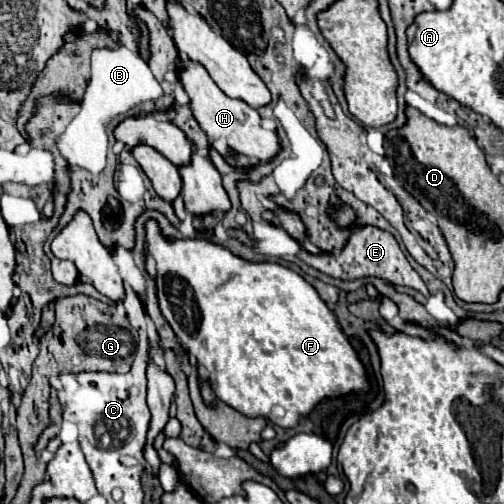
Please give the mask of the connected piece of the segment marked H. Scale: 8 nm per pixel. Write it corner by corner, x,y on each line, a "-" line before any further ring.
179,60
177,62
177,76
183,86
183,90
189,96
189,106
193,112
193,118
201,126
201,130
211,138
211,140
221,140
229,148
233,148
237,154
243,154
251,160
257,162
267,162
279,152
277,144
277,134
271,130
263,130
259,124
259,114
255,108
245,104
243,100
229,98
207,74
203,64
193,62
193,60

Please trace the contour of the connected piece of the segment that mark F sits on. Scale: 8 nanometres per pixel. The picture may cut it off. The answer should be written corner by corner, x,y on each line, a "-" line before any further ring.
149,218
145,222
145,242
147,242
149,256
155,260
155,284
157,284
157,298
161,304
161,314
165,316
169,326
173,328
175,336
183,344
183,348
197,358
199,366
203,366
207,370
205,374
207,374
217,398
223,400
225,404
237,408
245,416
263,416
281,428
293,428
293,426
297,426
299,418
303,414
309,414
313,410
313,406
317,402
321,402
325,396
343,396
349,392
365,392
369,388
365,368
359,362
347,336
337,326
335,314
325,306
325,302
319,298
315,288
303,276
293,272
291,268
281,266
281,264
273,264
273,262
249,262
249,260
233,254
229,248
215,244
211,240
197,240
197,238
175,240
175,238
169,238
161,232
157,220
153,220
153,218

